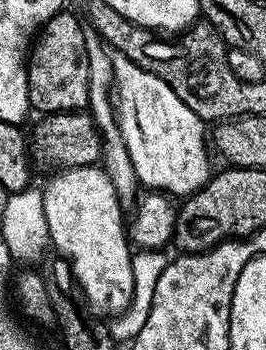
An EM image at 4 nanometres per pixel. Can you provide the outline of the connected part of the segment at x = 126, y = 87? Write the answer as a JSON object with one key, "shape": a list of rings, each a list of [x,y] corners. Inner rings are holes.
{"shape":[[[112,57],[114,108],[130,163],[134,163],[137,182],[145,190],[163,191],[176,199],[192,196],[214,172],[214,166],[208,162],[210,145],[206,140],[205,122],[194,115],[158,75],[125,65],[123,57]]]}

